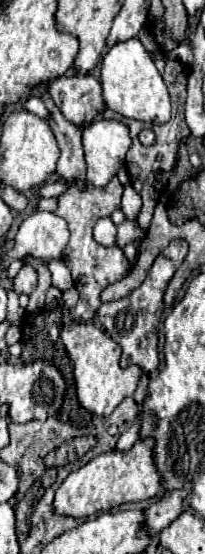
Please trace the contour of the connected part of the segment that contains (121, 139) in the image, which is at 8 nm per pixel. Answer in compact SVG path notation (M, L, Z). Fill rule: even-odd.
M98 119L82 135L86 181L94 187L104 187L125 164L126 153L132 145L128 127L114 119Z

